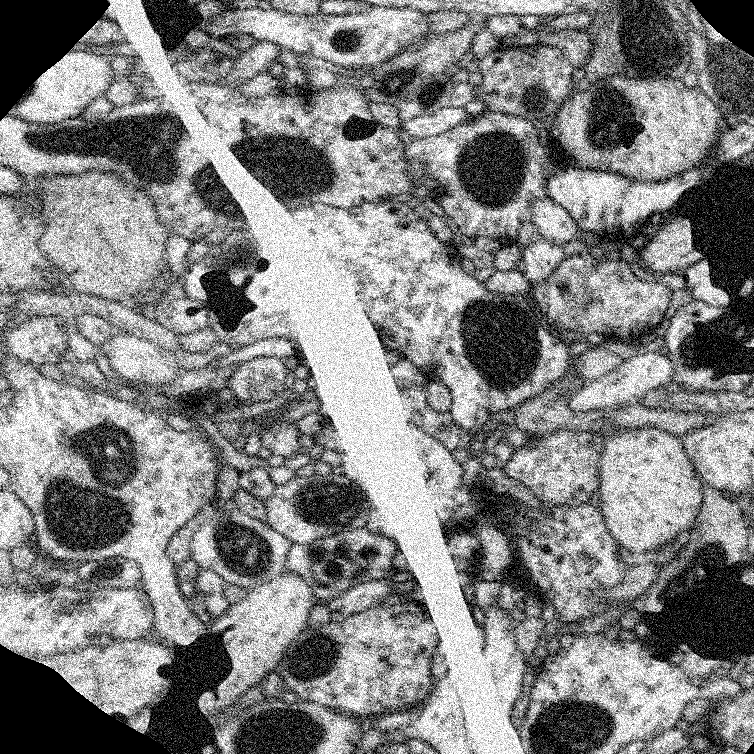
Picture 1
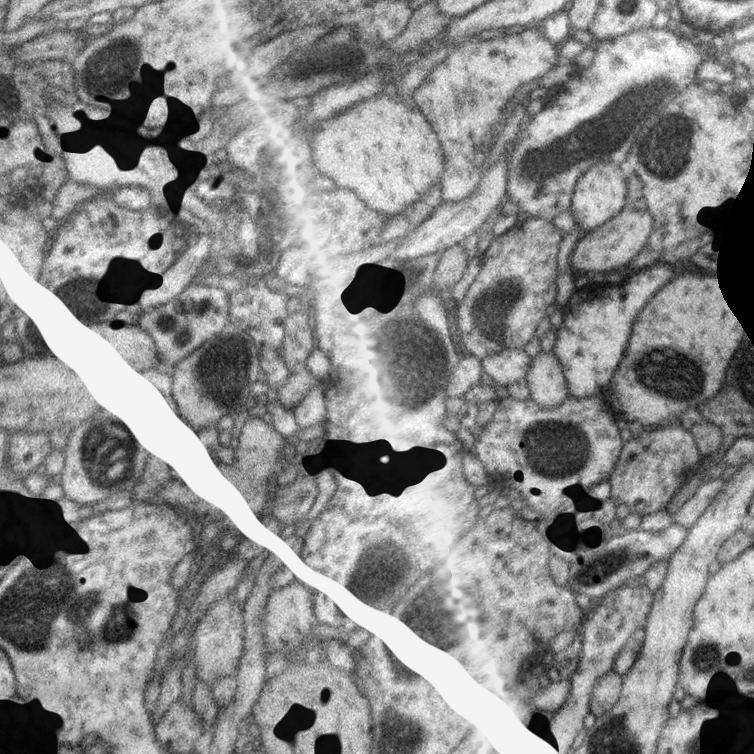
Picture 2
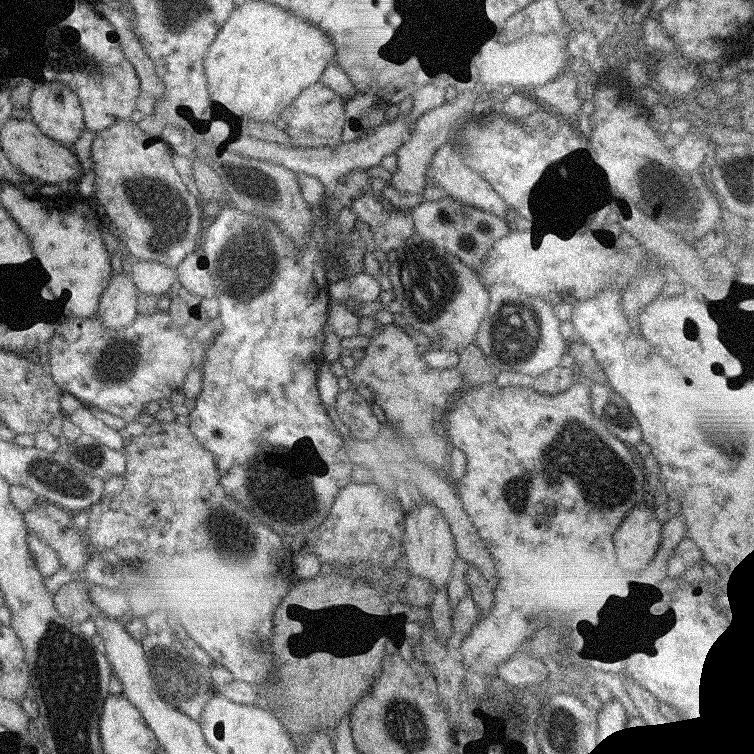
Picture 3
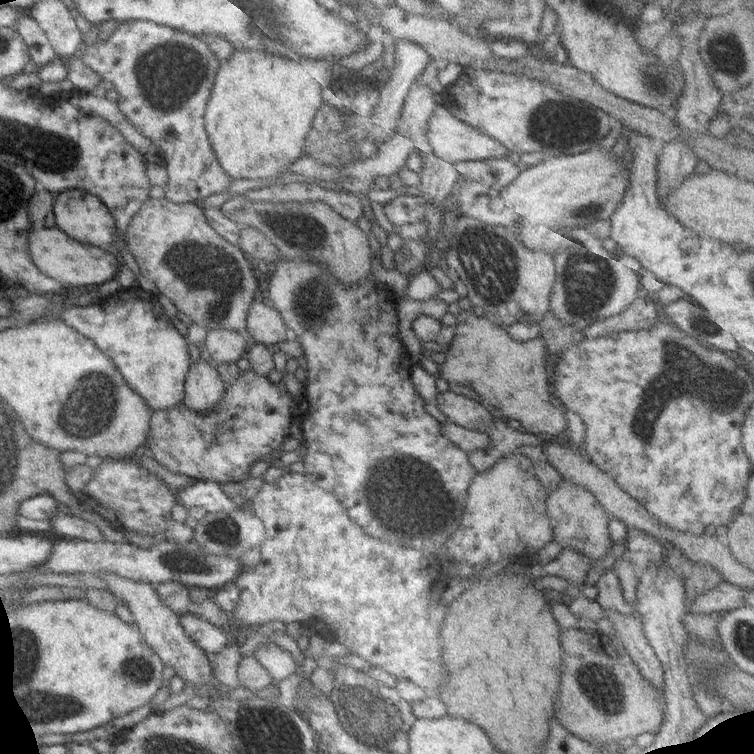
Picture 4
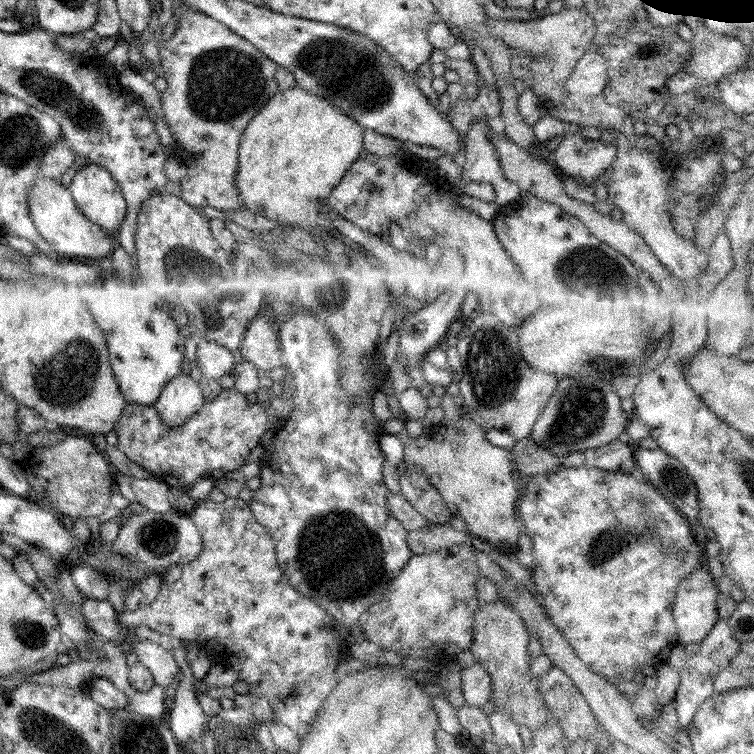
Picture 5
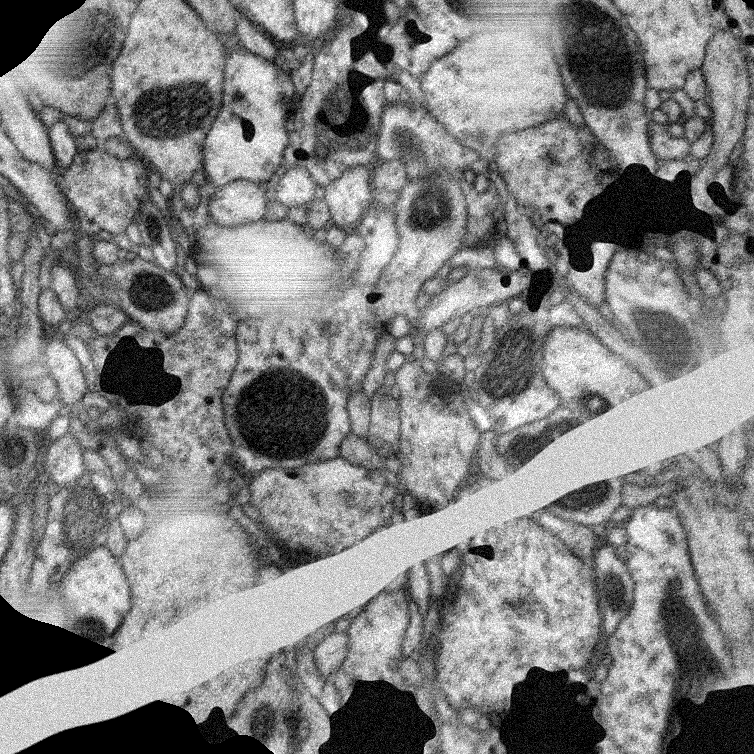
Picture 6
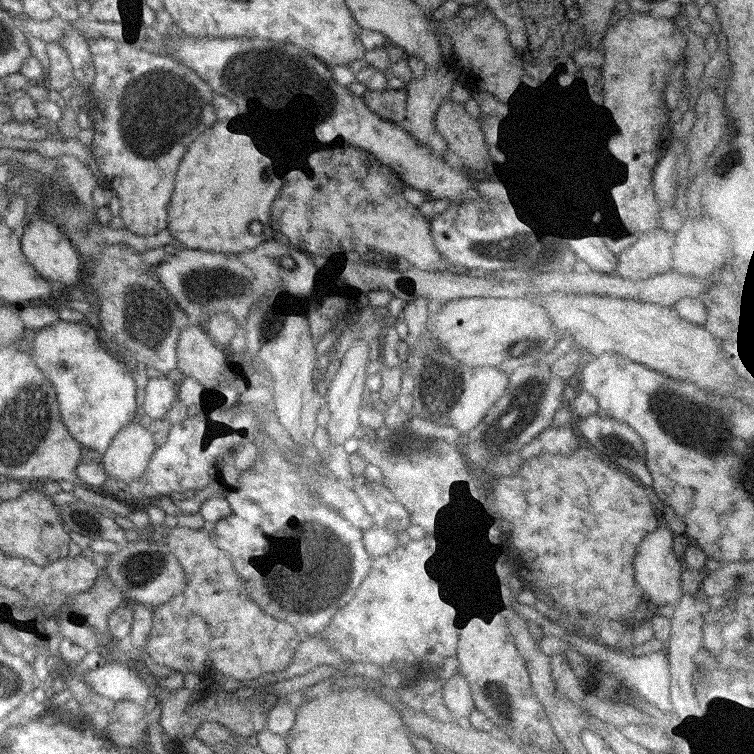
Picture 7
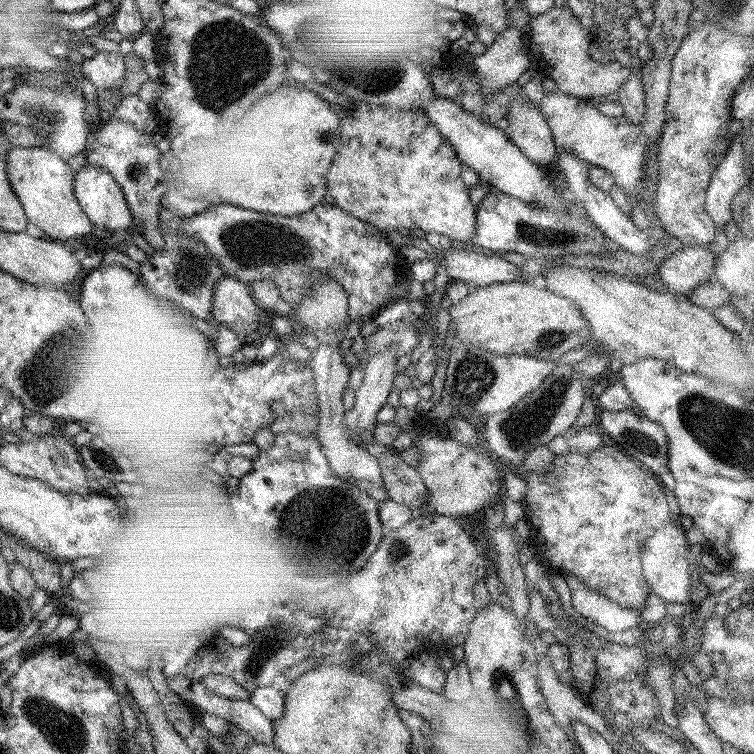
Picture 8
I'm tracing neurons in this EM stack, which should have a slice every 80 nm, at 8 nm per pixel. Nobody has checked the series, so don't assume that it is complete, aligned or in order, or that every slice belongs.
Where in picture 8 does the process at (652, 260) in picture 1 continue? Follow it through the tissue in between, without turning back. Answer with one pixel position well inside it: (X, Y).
(45, 184)

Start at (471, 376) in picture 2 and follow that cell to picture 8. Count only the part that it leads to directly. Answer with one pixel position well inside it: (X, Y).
(233, 305)

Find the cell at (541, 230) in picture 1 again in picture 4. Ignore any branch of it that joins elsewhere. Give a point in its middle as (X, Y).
(204, 389)

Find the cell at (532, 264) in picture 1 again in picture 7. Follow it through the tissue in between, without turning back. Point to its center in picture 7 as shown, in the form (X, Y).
(161, 393)

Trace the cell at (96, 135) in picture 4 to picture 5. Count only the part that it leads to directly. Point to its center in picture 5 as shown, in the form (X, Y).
(98, 119)

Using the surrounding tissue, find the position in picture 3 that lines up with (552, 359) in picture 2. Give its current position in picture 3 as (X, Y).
(111, 270)

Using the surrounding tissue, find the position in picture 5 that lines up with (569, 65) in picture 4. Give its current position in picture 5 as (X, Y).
(626, 220)

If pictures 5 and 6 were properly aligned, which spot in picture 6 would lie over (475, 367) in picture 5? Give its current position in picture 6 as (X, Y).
(505, 346)

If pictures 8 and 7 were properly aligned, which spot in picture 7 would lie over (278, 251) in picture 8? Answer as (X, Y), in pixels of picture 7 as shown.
(230, 292)

